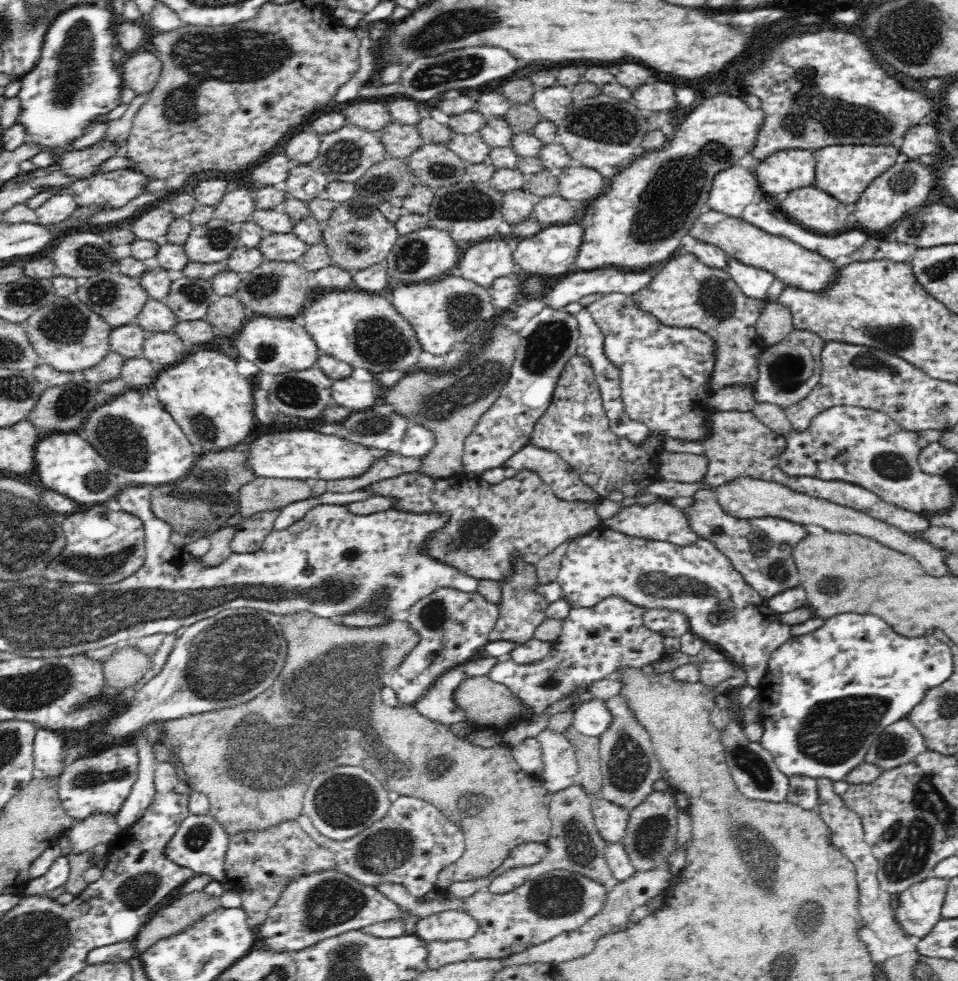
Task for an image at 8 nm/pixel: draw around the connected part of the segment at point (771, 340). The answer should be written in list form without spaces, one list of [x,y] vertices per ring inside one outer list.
[[[766,302],[760,318],[755,324],[758,338],[765,346],[780,343],[793,329],[793,318],[790,309],[777,302]]]

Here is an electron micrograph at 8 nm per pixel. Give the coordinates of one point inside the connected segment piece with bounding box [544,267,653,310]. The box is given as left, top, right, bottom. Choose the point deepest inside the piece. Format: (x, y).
(609, 280)

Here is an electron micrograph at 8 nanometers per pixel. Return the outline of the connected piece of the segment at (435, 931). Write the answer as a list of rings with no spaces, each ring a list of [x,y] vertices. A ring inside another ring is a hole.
[[[445,910],[420,918],[416,936],[422,942],[466,940],[478,933],[478,923],[463,910]]]

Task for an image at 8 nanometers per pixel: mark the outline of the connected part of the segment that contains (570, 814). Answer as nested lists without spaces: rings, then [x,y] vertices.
[[[578,783],[566,790],[552,793],[552,800],[548,808],[551,830],[550,838],[546,840],[545,844],[545,856],[538,861],[538,864],[506,870],[504,874],[493,878],[488,890],[494,894],[506,894],[506,892],[526,884],[529,880],[534,880],[546,872],[557,870],[577,872],[586,878],[591,877],[598,884],[613,881],[612,871],[605,859],[605,848],[608,842],[602,839],[598,829],[594,826],[594,817],[592,817],[592,809],[590,809],[593,800],[594,797]]]

